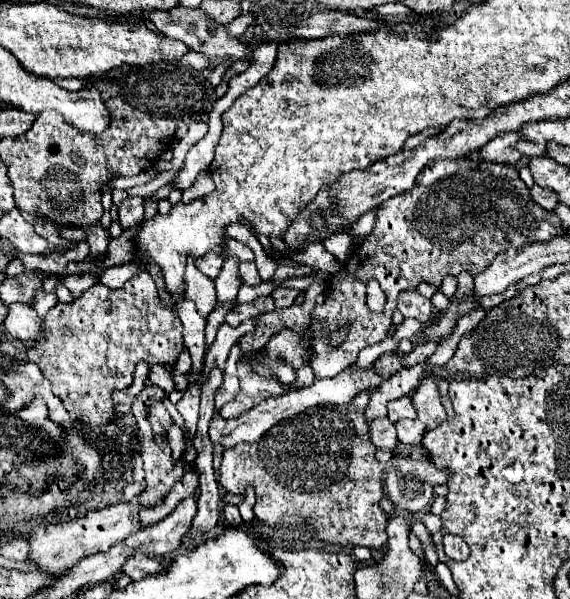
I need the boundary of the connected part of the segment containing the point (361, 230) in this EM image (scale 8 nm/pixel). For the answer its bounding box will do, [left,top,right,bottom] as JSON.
[351,211,375,241]

